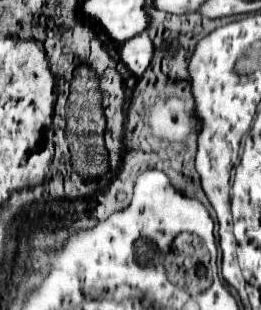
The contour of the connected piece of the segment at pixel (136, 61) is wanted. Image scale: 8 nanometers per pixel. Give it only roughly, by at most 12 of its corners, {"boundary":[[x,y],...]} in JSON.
{"boundary":[[147,32],[127,40],[121,62],[143,76],[153,60]]}

